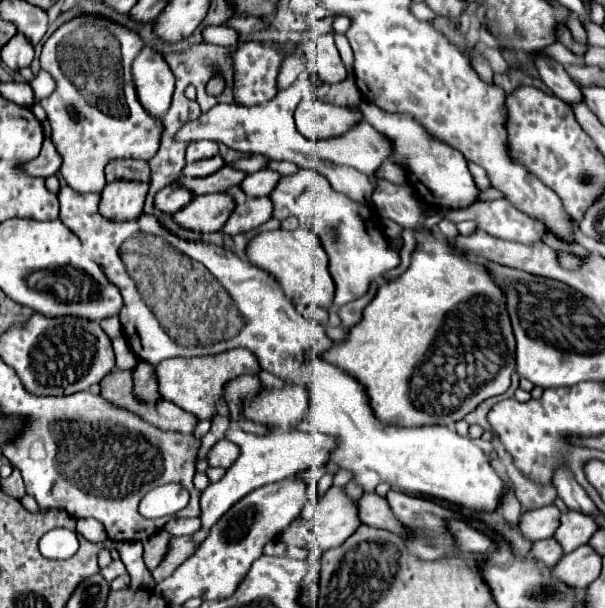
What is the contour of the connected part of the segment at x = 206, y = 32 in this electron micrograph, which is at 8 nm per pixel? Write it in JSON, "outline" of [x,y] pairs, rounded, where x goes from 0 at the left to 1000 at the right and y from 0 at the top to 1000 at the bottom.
{"outline":[[[345,41],[336,48],[336,64],[352,74],[382,77],[392,71],[392,54],[375,41]]]}

